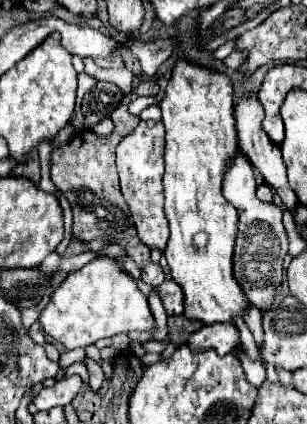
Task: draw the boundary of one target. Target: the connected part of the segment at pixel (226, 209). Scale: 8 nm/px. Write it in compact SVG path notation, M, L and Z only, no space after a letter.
M179 59L173 75L169 79L165 97L161 101L163 125L165 125L165 215L169 219L169 241L165 247L165 257L171 267L173 281L183 289L187 319L197 319L205 325L213 323L233 323L233 317L243 317L249 309L249 299L233 277L233 247L237 237L237 211L225 203L221 193L223 175L229 163L239 151L237 131L233 119L233 87L227 75L203 69L185 59Z

